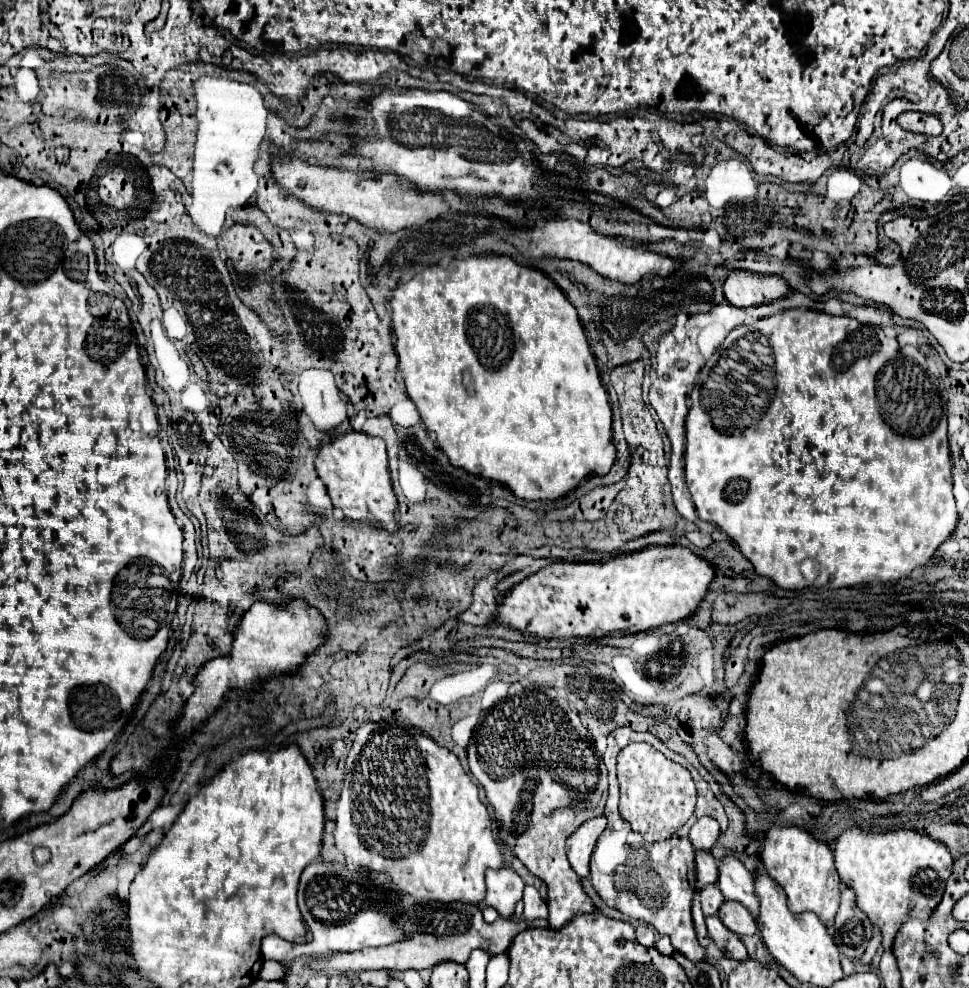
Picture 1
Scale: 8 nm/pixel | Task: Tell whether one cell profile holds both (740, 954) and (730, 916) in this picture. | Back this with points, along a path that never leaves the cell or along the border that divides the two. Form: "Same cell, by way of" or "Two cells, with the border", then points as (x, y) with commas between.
Two cells, with the border (717, 915), (731, 932), (742, 937)

